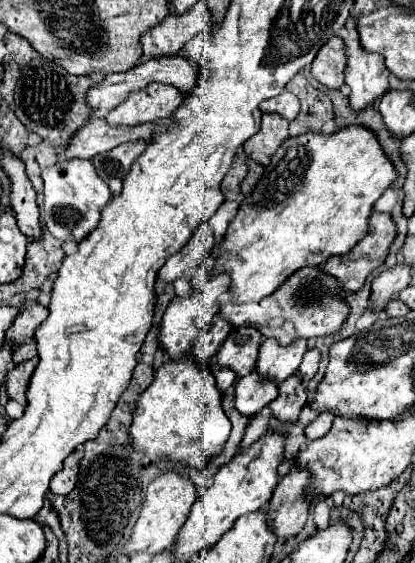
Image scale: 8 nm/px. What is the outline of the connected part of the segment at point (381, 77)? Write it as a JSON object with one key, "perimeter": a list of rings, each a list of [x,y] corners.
{"perimeter":[[[349,17],[345,23],[345,83],[351,87],[351,109],[361,111],[389,89],[389,69],[387,65],[383,65],[379,53],[367,53],[363,45],[359,45],[359,33],[355,33],[355,19],[357,17]]]}

